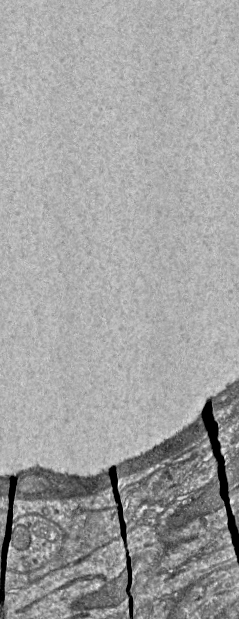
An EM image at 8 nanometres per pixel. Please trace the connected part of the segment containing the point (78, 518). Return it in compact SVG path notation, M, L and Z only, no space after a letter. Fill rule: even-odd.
M105 509L75 515L59 557L65 565L78 562L115 539L128 536L136 526L132 511Z

